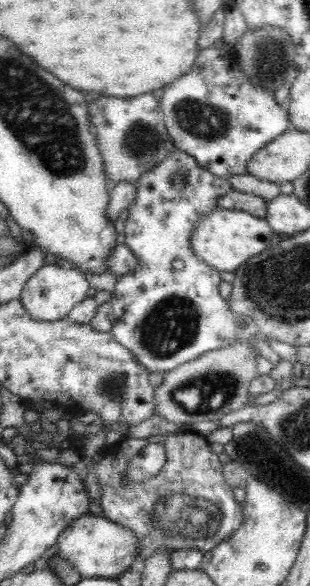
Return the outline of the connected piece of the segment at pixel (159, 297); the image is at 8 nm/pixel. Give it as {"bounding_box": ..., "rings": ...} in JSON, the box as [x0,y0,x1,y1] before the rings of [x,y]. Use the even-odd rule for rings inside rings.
{"bounding_box":[109,148,237,374],"rings":[[[177,148],[174,150],[167,161],[136,181],[137,199],[128,207],[125,236],[126,244],[138,259],[138,266],[134,272],[118,278],[109,300],[114,320],[111,332],[115,341],[131,352],[135,361],[148,374],[165,374],[204,353],[229,347],[235,342],[237,335],[236,317],[229,308],[227,299],[219,294],[219,270],[210,268],[199,260],[193,254],[190,244],[192,230],[203,219],[203,215],[217,208],[217,199],[229,193],[231,185],[228,179],[215,177],[207,169],[200,167],[191,155]],[[174,177],[181,179],[174,183]]]}

